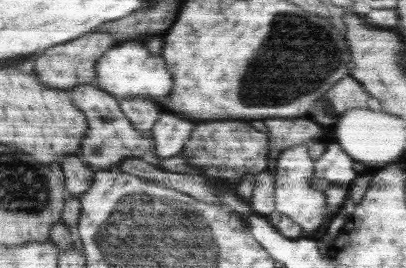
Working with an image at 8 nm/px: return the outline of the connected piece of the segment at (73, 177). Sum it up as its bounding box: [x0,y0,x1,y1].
[60,155,95,199]

